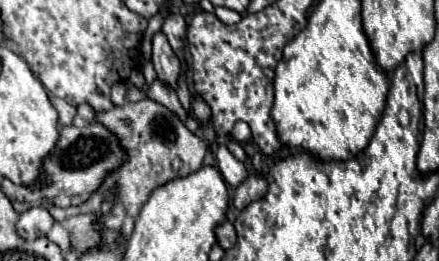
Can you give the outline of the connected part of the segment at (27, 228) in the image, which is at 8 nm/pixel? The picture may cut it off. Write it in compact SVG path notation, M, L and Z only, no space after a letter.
M30 208L26 212L20 214L20 220L16 224L16 232L24 238L24 240L34 240L40 236L46 236L48 230L52 228L54 218L48 214L46 208Z

